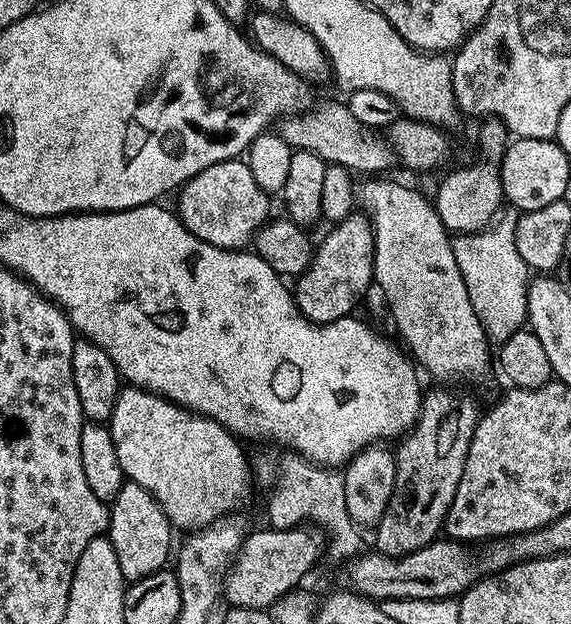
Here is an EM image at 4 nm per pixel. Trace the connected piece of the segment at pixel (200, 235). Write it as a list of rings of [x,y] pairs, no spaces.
[[[237,159],[214,163],[206,171],[198,171],[179,190],[180,222],[198,239],[219,249],[238,249],[253,244],[256,233],[270,220],[270,195],[254,180],[247,160]]]

